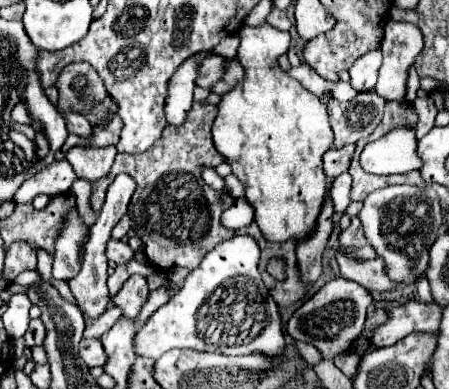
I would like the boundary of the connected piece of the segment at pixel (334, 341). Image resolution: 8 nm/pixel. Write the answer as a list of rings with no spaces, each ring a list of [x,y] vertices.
[[[336,278],[336,280],[326,282],[310,300],[306,300],[290,316],[286,330],[292,338],[314,344],[322,352],[322,358],[332,360],[334,356],[346,352],[350,348],[350,344],[362,334],[366,310],[368,310],[370,304],[372,304],[372,296],[370,296],[368,290],[364,290],[356,282]]]

